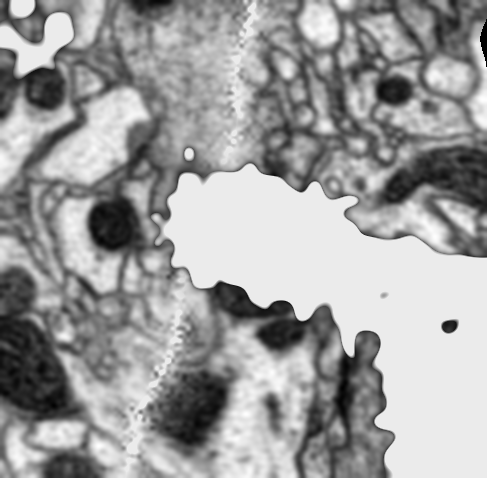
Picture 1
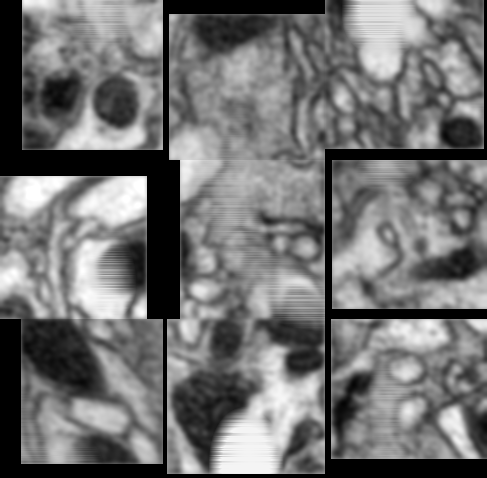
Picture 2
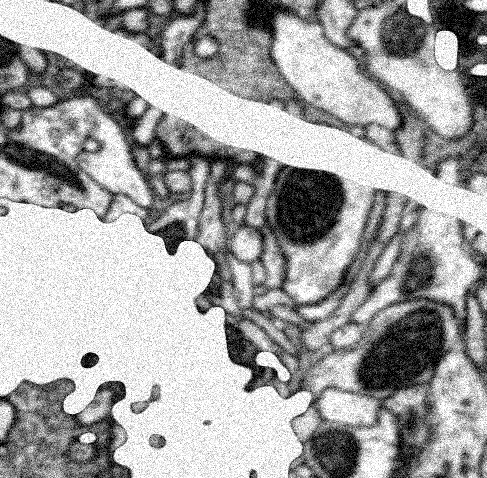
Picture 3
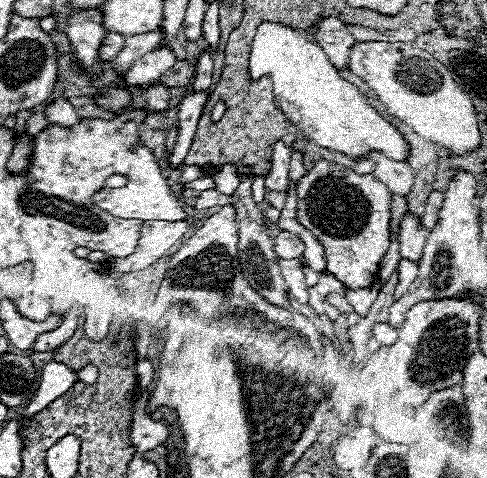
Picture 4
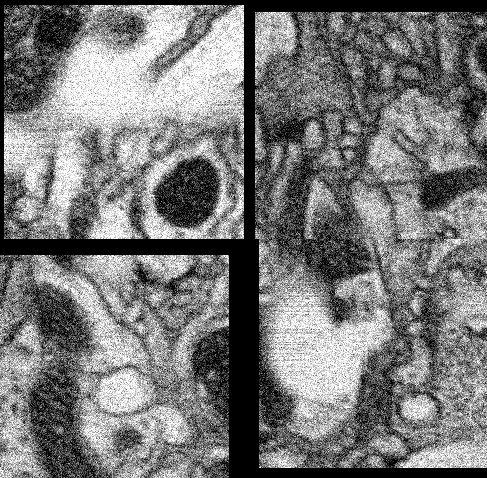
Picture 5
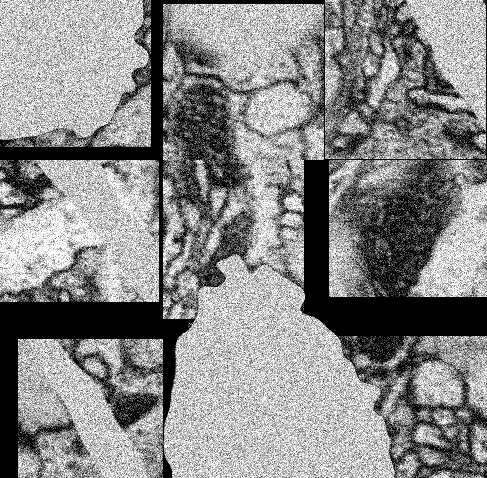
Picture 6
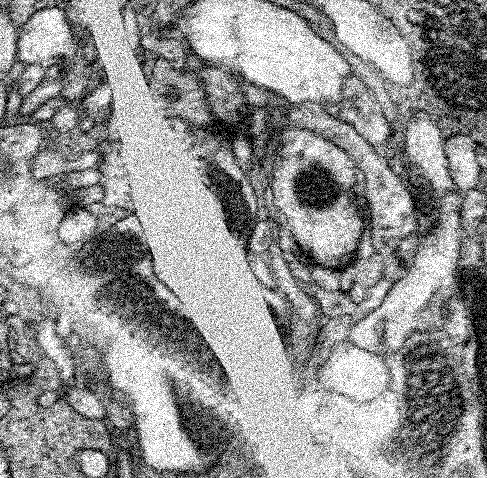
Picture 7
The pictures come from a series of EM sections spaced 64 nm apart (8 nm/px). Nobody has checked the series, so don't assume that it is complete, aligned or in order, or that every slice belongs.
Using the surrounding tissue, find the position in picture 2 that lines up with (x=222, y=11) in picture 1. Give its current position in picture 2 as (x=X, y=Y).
(x=291, y=61)

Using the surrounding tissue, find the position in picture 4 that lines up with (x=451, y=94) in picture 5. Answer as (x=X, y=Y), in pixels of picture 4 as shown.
(x=66, y=110)

